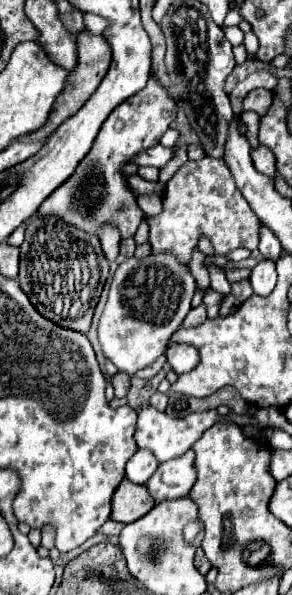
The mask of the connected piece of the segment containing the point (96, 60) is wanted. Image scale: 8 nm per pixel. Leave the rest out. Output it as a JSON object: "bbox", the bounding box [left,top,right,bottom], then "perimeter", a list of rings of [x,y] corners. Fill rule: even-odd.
{"bbox":[19,30,111,142],"perimeter":[[[83,30],[81,34],[77,34],[77,50],[79,50],[79,64],[75,68],[75,72],[71,74],[71,82],[67,84],[67,88],[57,96],[57,102],[55,102],[55,108],[53,112],[49,114],[47,122],[43,128],[19,138],[21,142],[31,142],[31,140],[45,140],[47,136],[51,136],[51,132],[55,132],[55,128],[65,122],[69,116],[73,116],[83,104],[87,98],[91,98],[91,94],[97,90],[97,86],[101,84],[103,76],[107,74],[109,70],[109,64],[111,64],[111,46],[107,44],[107,40],[103,36],[95,36],[91,30]]]}

